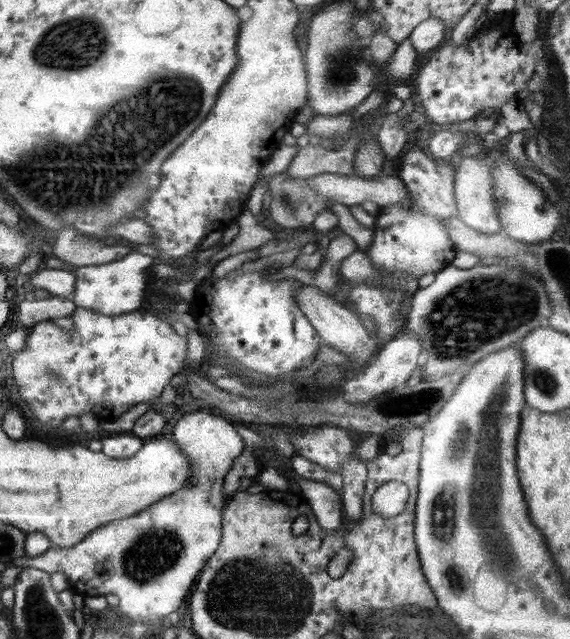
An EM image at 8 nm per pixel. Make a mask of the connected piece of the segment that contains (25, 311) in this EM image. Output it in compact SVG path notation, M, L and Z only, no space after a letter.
M51 295L43 301L23 301L19 305L17 319L26 329L33 328L44 320L54 321L56 318L71 318L76 306L71 297L63 298Z

